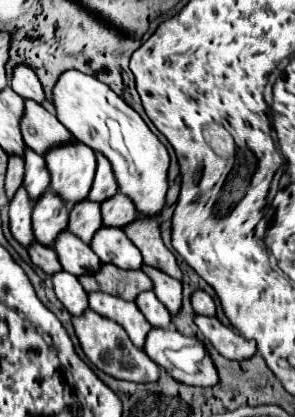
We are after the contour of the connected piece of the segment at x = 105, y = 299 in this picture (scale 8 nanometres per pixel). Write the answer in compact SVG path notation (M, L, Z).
M91 292L89 294L89 308L95 310L97 314L101 314L105 318L111 318L117 324L121 324L127 330L131 342L137 348L143 348L145 336L151 330L151 324L139 312L135 302L125 302L121 298L109 296L105 292Z

